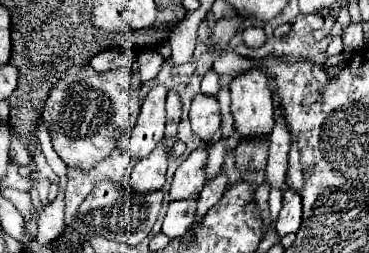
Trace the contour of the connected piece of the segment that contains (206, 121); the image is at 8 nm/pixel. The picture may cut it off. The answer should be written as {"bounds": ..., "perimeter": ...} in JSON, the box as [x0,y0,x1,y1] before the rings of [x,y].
{"bounds":[189,95,221,145],"perimeter":[[[195,95],[189,111],[191,127],[199,139],[207,145],[213,145],[221,139],[221,109],[219,101],[209,95]]]}

